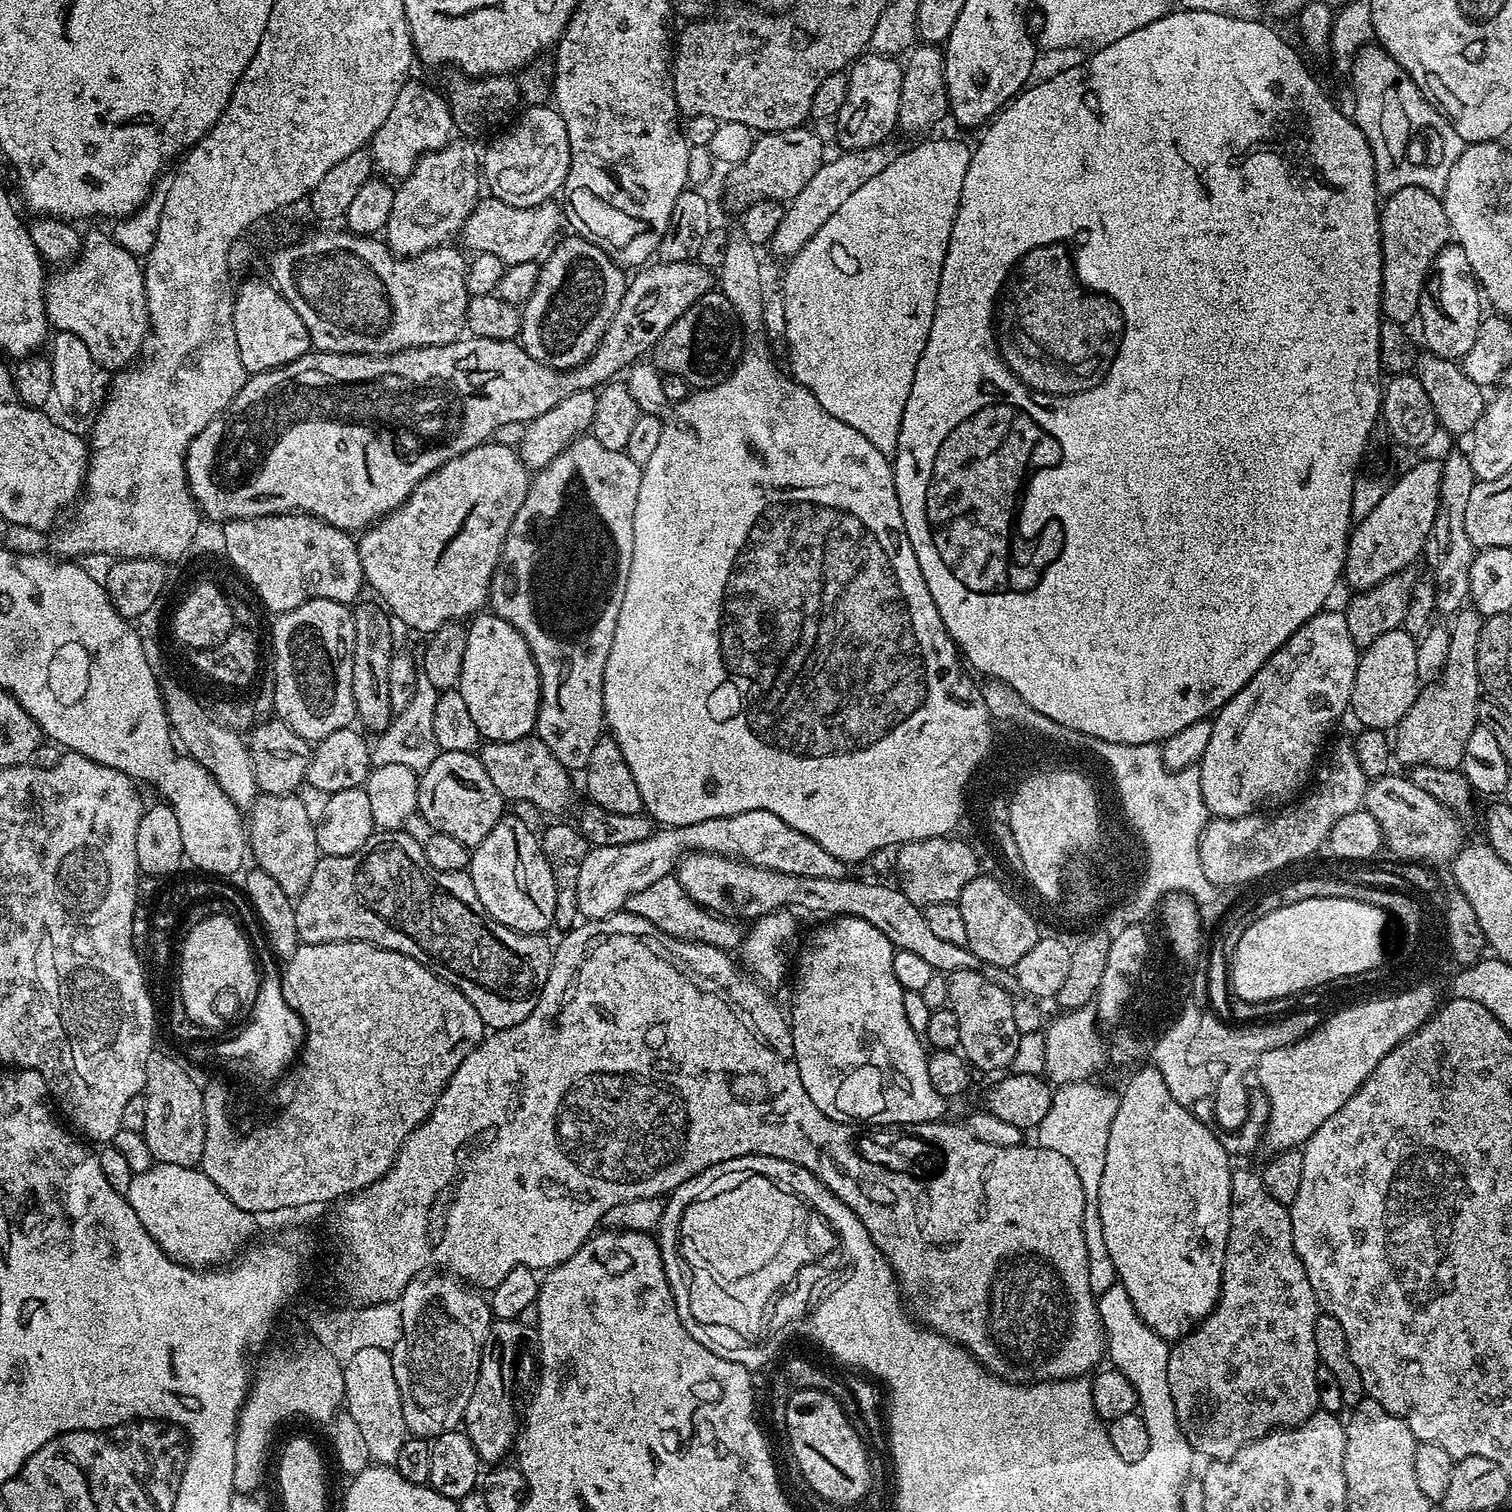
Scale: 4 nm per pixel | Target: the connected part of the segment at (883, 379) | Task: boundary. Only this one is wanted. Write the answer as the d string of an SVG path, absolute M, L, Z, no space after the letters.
M924 140L913 148L901 151L882 170L882 174L874 174L866 186L858 186L798 254L787 261L788 269L784 272L784 305L786 306L786 334L784 340L788 344L788 360L792 363L790 375L797 380L818 402L822 402L822 410L826 414L834 414L838 422L846 422L846 426L854 426L870 446L874 446L882 455L895 457L898 446L898 430L902 426L902 410L906 410L906 398L910 398L910 386L914 386L914 370L918 366L918 358L922 358L922 350L926 350L926 338L930 338L930 322L934 322L934 310L938 302L938 282L942 274L942 266L946 262L946 250L950 246L950 234L954 230L954 218L958 214L958 206L962 198L962 181L966 179L966 170L972 161L972 148L960 140Z

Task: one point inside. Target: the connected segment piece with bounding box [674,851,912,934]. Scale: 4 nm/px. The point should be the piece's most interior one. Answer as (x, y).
(732, 888)

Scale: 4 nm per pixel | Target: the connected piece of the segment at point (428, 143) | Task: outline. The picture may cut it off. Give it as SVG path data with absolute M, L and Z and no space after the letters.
M404 84L402 90L398 90L398 98L394 101L394 107L390 109L386 122L382 122L382 126L370 141L372 160L380 171L377 173L381 177L399 182L410 174L410 170L414 170L416 163L427 152L438 150L453 139L453 136L452 110L447 99L424 84Z

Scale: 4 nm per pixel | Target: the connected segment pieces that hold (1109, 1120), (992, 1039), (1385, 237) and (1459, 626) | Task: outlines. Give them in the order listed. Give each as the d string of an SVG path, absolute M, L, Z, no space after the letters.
M1089 1080L1059 1085L1053 1091L1050 1108L1036 1129L1036 1135L1039 1147L1061 1154L1074 1166L1078 1178L1081 1179L1083 1193L1086 1194L1083 1234L1086 1236L1090 1288L1099 1296L1118 1282L1116 1267L1111 1261L1110 1250L1106 1247L1106 1238L1103 1237L1098 1194L1101 1192L1102 1174L1105 1173L1106 1145L1109 1142L1114 1115L1117 1114L1119 1097L1115 1091L1112 1092L1096 1083Z
M975 968L951 973L948 976L948 985L948 1003L954 1014L958 1014L959 1051L964 1059L971 1067L982 1070L985 1074L1000 1074L1011 1069L1021 1036L1018 1027L1014 1026L1013 997Z
M1406 186L1402 190L1391 193L1383 201L1380 209L1380 245L1382 246L1382 294L1380 310L1385 320L1393 320L1408 326L1417 319L1420 310L1420 299L1426 295L1424 283L1429 283L1436 255L1450 243L1452 231L1446 218L1443 199L1430 190L1422 190L1418 186Z
M1465 606L1451 617L1450 635L1452 641L1448 647L1448 657L1443 670L1435 682L1428 682L1421 687L1416 695L1414 706L1405 714L1394 729L1394 756L1407 766L1423 766L1426 768L1455 768L1459 769L1462 754L1466 750L1466 741L1470 739L1470 730L1474 730L1478 723L1479 704L1482 701L1482 689L1478 678L1478 662L1476 661L1476 647L1478 634L1484 625L1484 617L1477 608Z

